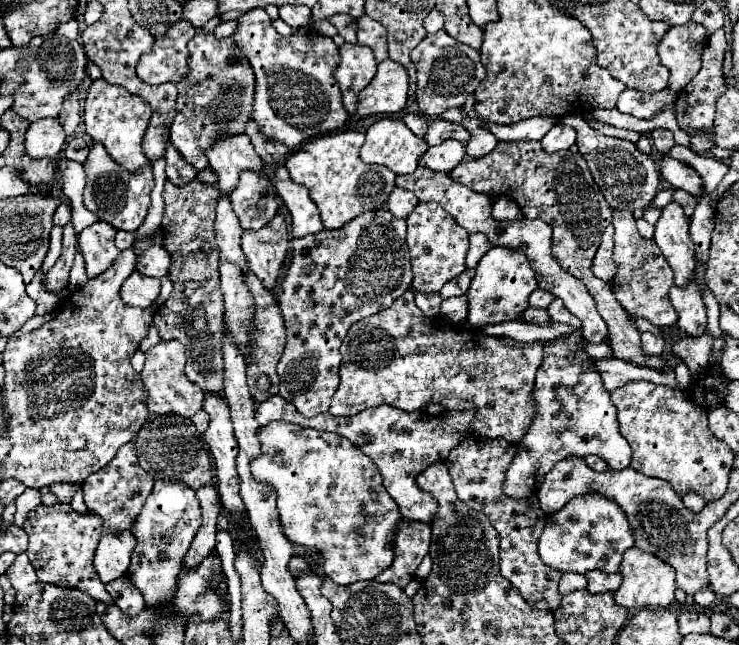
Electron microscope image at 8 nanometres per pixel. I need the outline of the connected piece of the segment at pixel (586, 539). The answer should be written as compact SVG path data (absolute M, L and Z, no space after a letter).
M586 496L572 500L566 508L554 514L554 518L548 518L548 524L538 540L538 554L548 566L560 572L618 572L624 552L632 546L634 538L630 524L618 506L602 496Z

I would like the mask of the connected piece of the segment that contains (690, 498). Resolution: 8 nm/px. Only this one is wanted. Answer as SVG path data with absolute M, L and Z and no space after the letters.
M686 492L682 498L684 498L682 502L684 502L684 504L688 506L688 510L692 510L692 512L702 510L702 506L706 504L706 500L702 498L702 494L696 494L696 492Z

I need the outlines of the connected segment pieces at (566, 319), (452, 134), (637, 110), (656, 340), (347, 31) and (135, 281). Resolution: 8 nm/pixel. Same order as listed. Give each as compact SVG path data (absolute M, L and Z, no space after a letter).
M554 298L554 302L552 302L546 310L548 310L548 314L550 314L550 318L552 318L554 322L564 322L564 324L570 324L570 326L574 326L574 328L580 328L580 320L564 308L562 300Z
M434 120L426 132L426 142L430 146L434 144L440 144L448 138L454 138L454 140L460 140L462 144L466 144L470 140L470 132L462 126L462 124L456 124L456 122L448 122L448 120Z
M624 90L620 96L618 96L618 104L616 108L620 112L626 112L626 114L632 114L634 118L644 118L644 120L650 120L654 118L662 108L666 106L674 106L676 104L676 92L674 90L660 90L660 92L654 92L654 94L644 94L644 92L636 92L636 90Z
M642 332L640 338L642 338L642 350L644 350L644 354L648 354L648 356L660 356L664 352L664 338L654 336L650 332Z
M336 14L330 18L330 22L338 28L338 34L350 42L356 44L356 20L350 14Z
M132 272L120 288L120 298L126 306L148 308L154 304L158 292L160 292L160 280L142 276L140 272Z

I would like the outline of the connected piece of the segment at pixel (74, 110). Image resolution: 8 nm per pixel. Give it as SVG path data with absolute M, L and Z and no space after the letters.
M70 94L70 98L66 98L58 120L60 120L66 136L74 136L74 130L80 122L80 98L78 98L78 94Z

